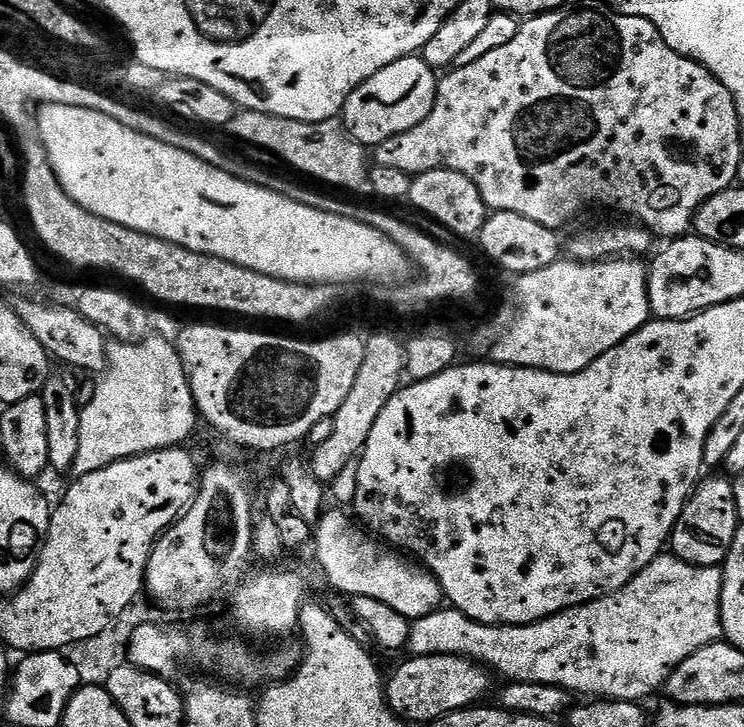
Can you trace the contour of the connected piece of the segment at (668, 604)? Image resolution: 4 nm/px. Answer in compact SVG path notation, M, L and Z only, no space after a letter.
M661 554L641 570L634 579L626 586L622 586L617 592L612 592L602 600L591 600L589 604L579 604L573 608L562 610L553 616L547 616L545 620L535 620L532 624L483 624L477 620L472 620L466 614L462 614L457 608L451 606L441 607L435 612L426 614L422 618L411 621L412 629L408 639L407 651L414 656L462 656L466 660L475 660L484 665L485 668L496 672L500 676L505 676L505 681L511 682L542 682L548 686L558 686L565 688L568 692L579 694L584 698L603 698L605 700L634 700L637 702L647 701L647 696L659 693L663 689L666 678L694 650L702 650L702 646L710 646L717 643L723 637L722 618L720 617L720 583L722 582L722 571L719 567L703 568L694 566L690 562L682 562L677 556L671 554Z

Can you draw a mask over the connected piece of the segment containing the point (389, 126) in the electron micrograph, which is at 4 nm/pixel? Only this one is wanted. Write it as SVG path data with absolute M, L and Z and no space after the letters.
M419 55L407 56L398 62L390 62L378 74L374 74L362 86L350 94L344 104L342 123L359 144L375 146L414 130L430 114L436 101L437 73Z

